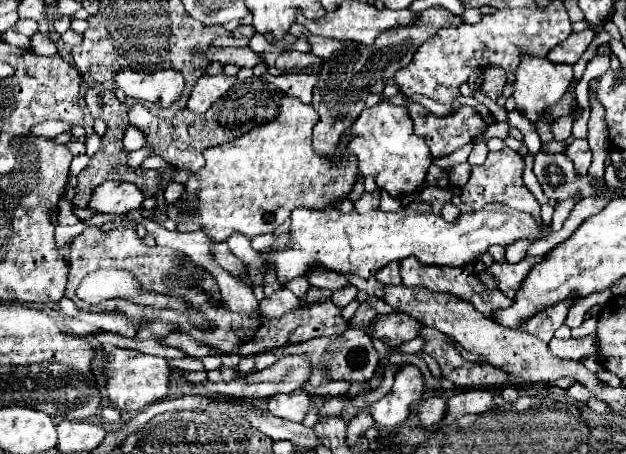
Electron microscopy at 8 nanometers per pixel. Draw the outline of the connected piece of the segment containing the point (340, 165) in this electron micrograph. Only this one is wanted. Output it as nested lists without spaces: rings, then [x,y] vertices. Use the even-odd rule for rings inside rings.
[[[284,96],[280,116],[272,124],[248,130],[244,136],[204,150],[206,164],[194,172],[182,198],[168,206],[168,214],[184,214],[192,206],[192,218],[200,218],[202,230],[216,242],[240,232],[248,238],[274,232],[296,208],[324,208],[350,194],[358,168],[354,156],[344,156],[338,146],[336,156],[320,156],[312,150],[312,128],[318,114],[298,98]]]

